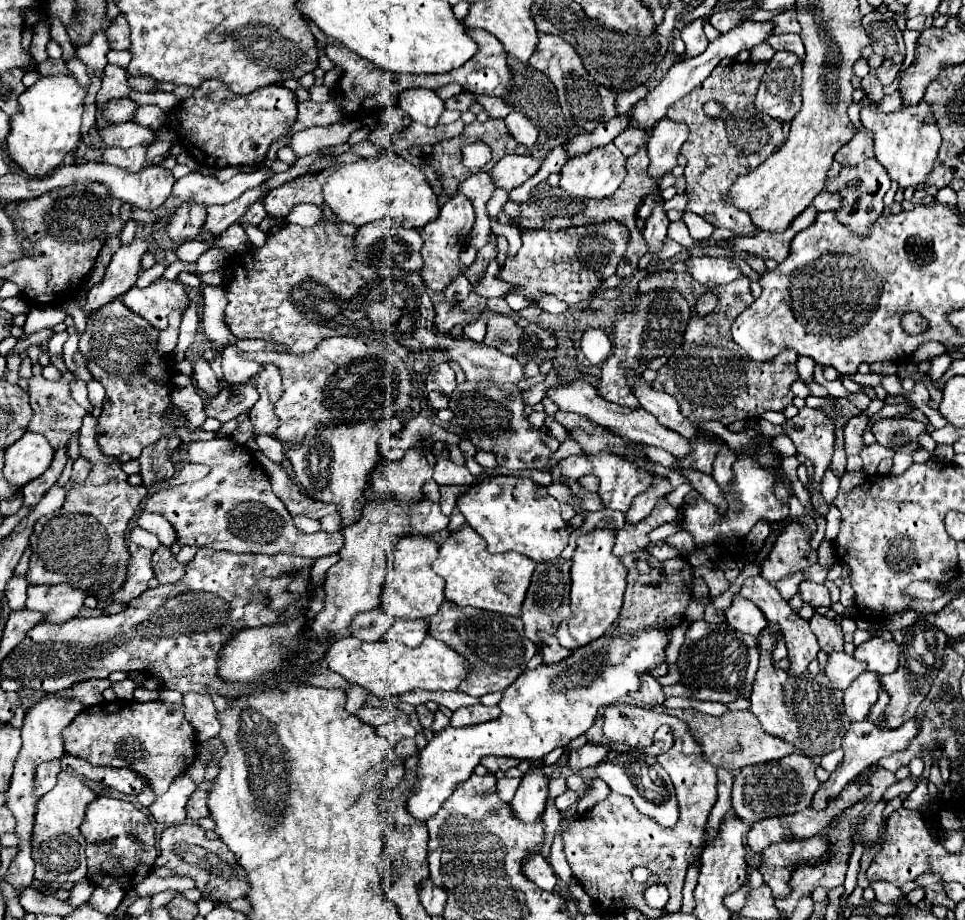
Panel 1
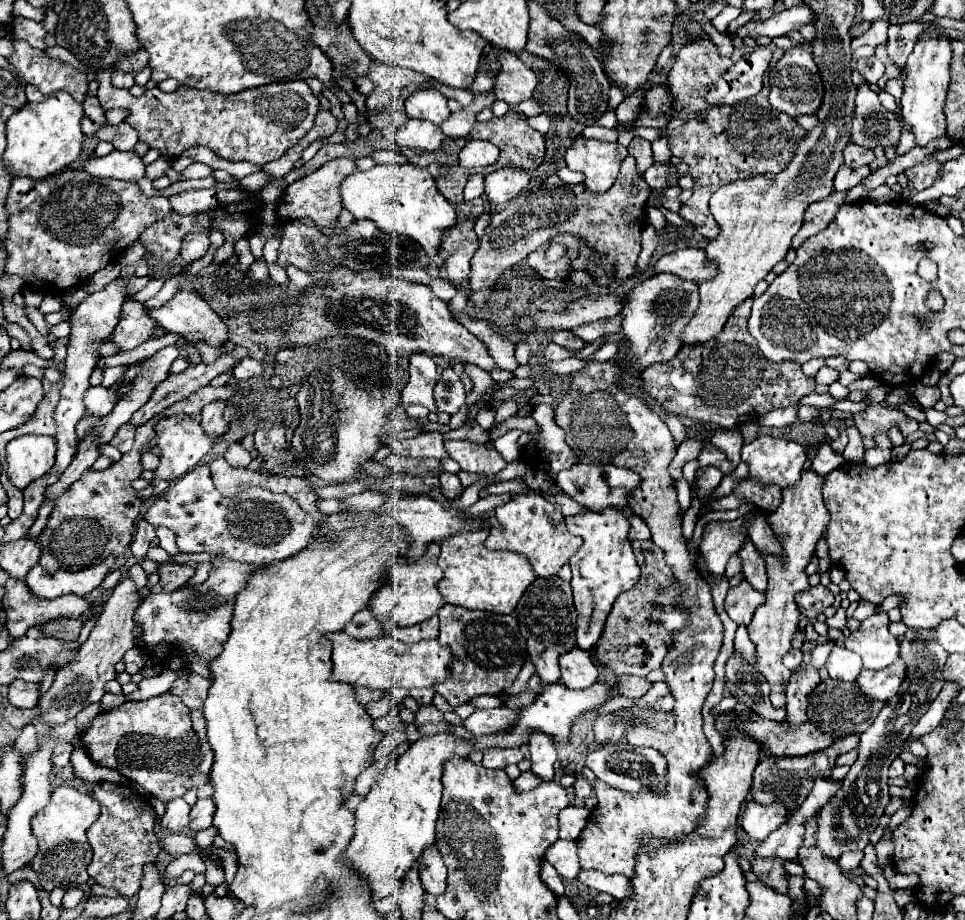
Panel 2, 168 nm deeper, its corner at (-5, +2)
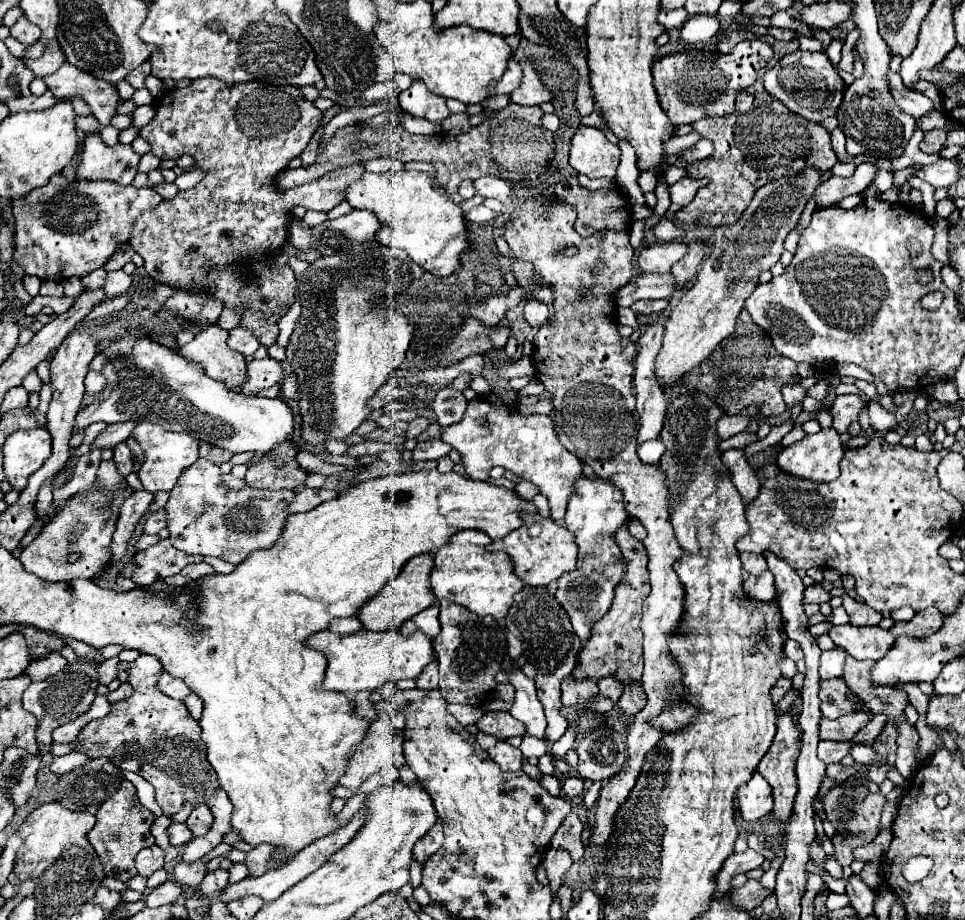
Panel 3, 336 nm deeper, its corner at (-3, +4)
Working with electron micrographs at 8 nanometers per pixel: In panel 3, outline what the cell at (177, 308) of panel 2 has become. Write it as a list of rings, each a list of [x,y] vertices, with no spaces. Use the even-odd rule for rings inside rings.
[[[209,325],[195,333],[191,343],[179,351],[191,363],[203,365],[205,375],[229,385],[245,383],[245,359],[227,345],[227,331],[219,325]]]

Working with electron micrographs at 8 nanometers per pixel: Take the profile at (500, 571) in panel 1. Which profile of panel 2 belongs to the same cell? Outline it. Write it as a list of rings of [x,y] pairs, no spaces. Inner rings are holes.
[[[463,531],[447,537],[441,543],[439,567],[443,569],[443,579],[439,581],[439,593],[451,605],[465,609],[481,609],[491,613],[511,613],[523,595],[523,591],[535,581],[535,573],[529,561],[513,551],[487,551],[485,539],[489,531]]]

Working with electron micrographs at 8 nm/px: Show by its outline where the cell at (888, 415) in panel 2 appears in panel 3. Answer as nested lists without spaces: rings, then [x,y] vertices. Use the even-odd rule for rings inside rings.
[[[841,395],[833,401],[831,405],[831,415],[833,415],[833,427],[839,433],[845,433],[847,427],[853,421],[859,421],[859,413],[865,409],[865,403],[861,401],[859,395]]]

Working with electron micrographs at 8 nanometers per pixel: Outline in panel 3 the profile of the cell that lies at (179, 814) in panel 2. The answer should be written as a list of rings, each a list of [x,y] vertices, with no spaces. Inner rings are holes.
[[[171,821],[169,829],[167,829],[167,835],[169,835],[169,841],[171,845],[185,845],[187,841],[191,841],[191,831],[187,829],[187,825],[181,821]]]

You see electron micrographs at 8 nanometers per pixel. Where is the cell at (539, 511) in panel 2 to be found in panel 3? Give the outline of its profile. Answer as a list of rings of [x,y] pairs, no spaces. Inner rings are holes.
[[[521,513],[523,525],[503,539],[495,539],[489,545],[489,551],[505,551],[515,565],[517,575],[525,585],[541,587],[559,579],[565,571],[573,571],[577,563],[577,543],[575,535],[561,527],[551,517],[541,517],[539,513]]]

